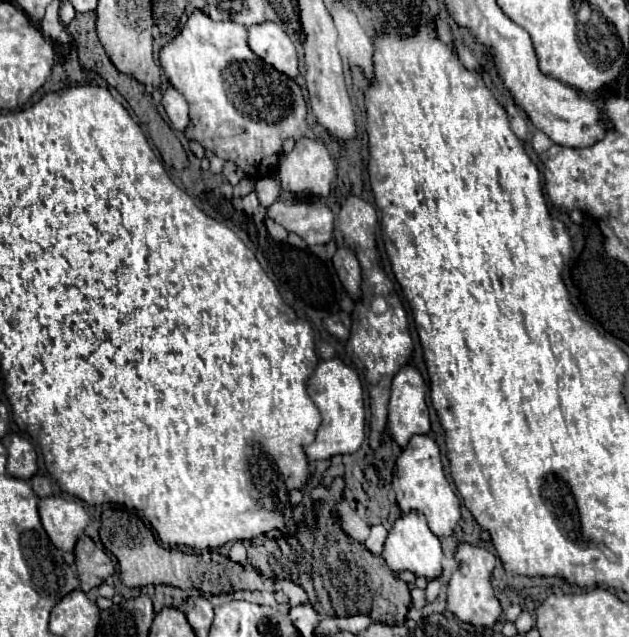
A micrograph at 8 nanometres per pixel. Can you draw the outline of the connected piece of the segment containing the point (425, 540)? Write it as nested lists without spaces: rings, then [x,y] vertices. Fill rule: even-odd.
[[[412,510],[410,514],[400,516],[394,522],[392,532],[386,538],[382,558],[386,560],[386,564],[396,574],[402,572],[402,570],[410,570],[412,574],[424,576],[426,580],[434,580],[434,578],[442,576],[442,558],[444,558],[444,554],[442,554],[442,548],[440,548],[440,540],[430,532],[424,514],[416,512],[416,510]]]

